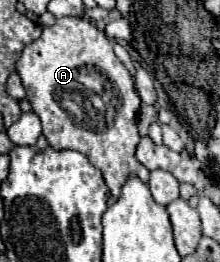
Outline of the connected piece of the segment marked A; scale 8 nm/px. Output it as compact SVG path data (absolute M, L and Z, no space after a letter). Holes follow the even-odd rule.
M63 17L51 27L43 27L41 37L23 49L17 61L17 73L51 147L73 149L87 155L89 161L101 169L113 197L119 197L131 173L143 183L149 181L149 171L141 163L137 165L135 159L135 147L139 143L135 119L141 107L135 79L115 57L113 43L99 33L95 25L81 17ZM85 77L109 77L105 83L105 89L109 87L109 105L103 115L99 113L101 109L93 105L93 97L103 93L93 91L95 85L85 81Z

